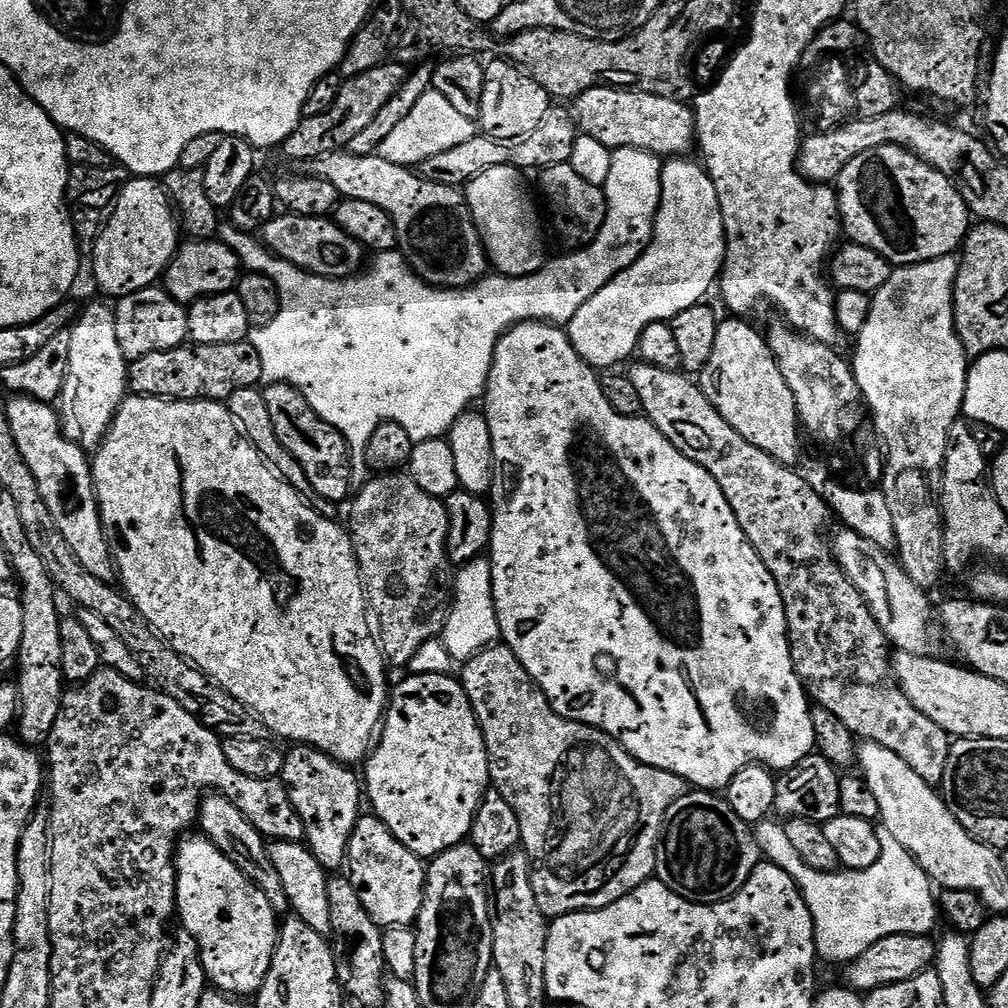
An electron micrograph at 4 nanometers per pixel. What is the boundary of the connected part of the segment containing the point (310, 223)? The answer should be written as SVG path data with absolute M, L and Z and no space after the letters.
M277 214L264 224L262 239L277 260L289 260L295 268L301 268L310 276L346 280L365 267L366 249L357 240L350 238L350 234L338 227L332 218Z

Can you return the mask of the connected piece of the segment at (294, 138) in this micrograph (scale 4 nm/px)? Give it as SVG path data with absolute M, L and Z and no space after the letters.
M385 62L374 66L374 70L366 74L347 77L338 90L338 102L334 102L334 106L330 106L326 114L301 119L294 134L290 134L290 138L284 140L282 151L285 158L311 162L329 156L332 152L347 149L350 140L357 137L377 117L384 105L398 94L398 90L407 82L409 75L409 69L405 65L399 62Z

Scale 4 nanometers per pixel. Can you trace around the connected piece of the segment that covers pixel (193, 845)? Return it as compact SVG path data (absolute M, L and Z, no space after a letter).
M189 835L187 838L184 838L189 838L189 840L181 839L174 852L176 862L176 911L178 913L178 920L184 923L181 924L183 931L191 934L198 942L202 966L209 978L211 987L237 998L255 997L256 993L260 991L262 982L266 978L266 974L270 970L272 959L274 958L274 950L276 949L278 939L278 913L270 906L270 898L266 898L266 894L262 894L260 887L250 878L246 878L246 874L242 874L242 870L238 870L238 866L234 866L234 862L230 862L230 858L226 858L226 854L222 854L222 850L218 850L218 846L214 846L203 835L195 835L196 836Z

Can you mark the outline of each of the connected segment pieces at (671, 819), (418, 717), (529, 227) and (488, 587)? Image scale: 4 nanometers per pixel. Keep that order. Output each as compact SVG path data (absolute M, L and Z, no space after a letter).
M688 790L666 810L664 831L660 844L656 847L655 879L662 881L682 898L695 904L720 904L729 900L750 878L750 874L762 862L760 847L756 841L756 833L728 805L723 795L712 790Z
M418 674L418 675L405 675L405 680L401 682L400 685L393 687L390 692L390 703L386 709L386 715L382 721L382 727L378 732L378 739L375 741L374 747L371 749L370 755L367 757L366 765L368 764L368 769L365 770L364 776L362 772L362 780L366 785L366 800L372 803L371 811L374 815L379 818L384 825L388 827L389 830L394 834L394 838L398 838L398 842L402 842L402 846L406 846L411 852L413 852L416 856L421 858L435 858L437 856L441 856L443 852L446 850L450 850L454 846L458 846L459 844L465 843L469 839L472 823L474 822L474 818L476 817L476 811L480 809L480 801L484 798L484 793L489 791L490 788L490 777L488 775L488 751L486 750L486 746L484 745L484 735L482 734L482 730L480 729L480 723L476 721L476 715L474 714L474 710L472 709L472 703L470 702L470 698L466 694L466 690L464 689L463 683L455 675L442 675L442 674Z
M494 166L478 178L469 180L463 189L470 214L480 228L480 237L488 252L489 265L501 276L529 276L546 263L544 232L540 229L540 212L528 193L525 173L510 166Z
M487 559L471 560L455 573L452 590L452 609L444 624L442 643L456 662L474 658L484 648L490 648L501 639L498 614L494 606L492 565Z

